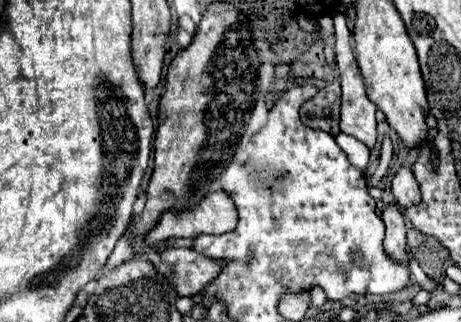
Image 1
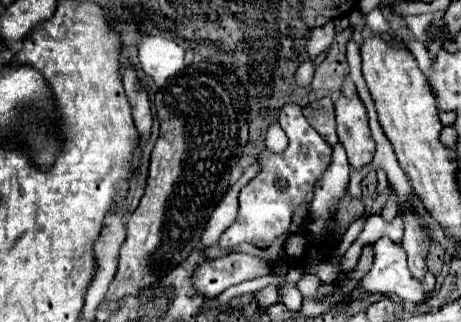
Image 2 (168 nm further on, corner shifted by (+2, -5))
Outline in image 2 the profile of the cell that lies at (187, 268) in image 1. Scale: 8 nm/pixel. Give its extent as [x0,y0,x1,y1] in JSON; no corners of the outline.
[193,253,271,299]

